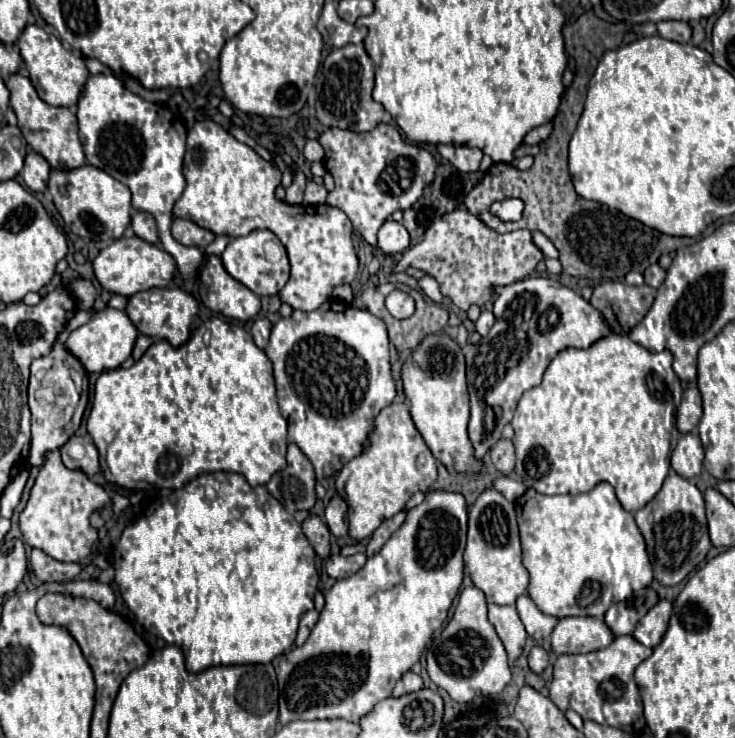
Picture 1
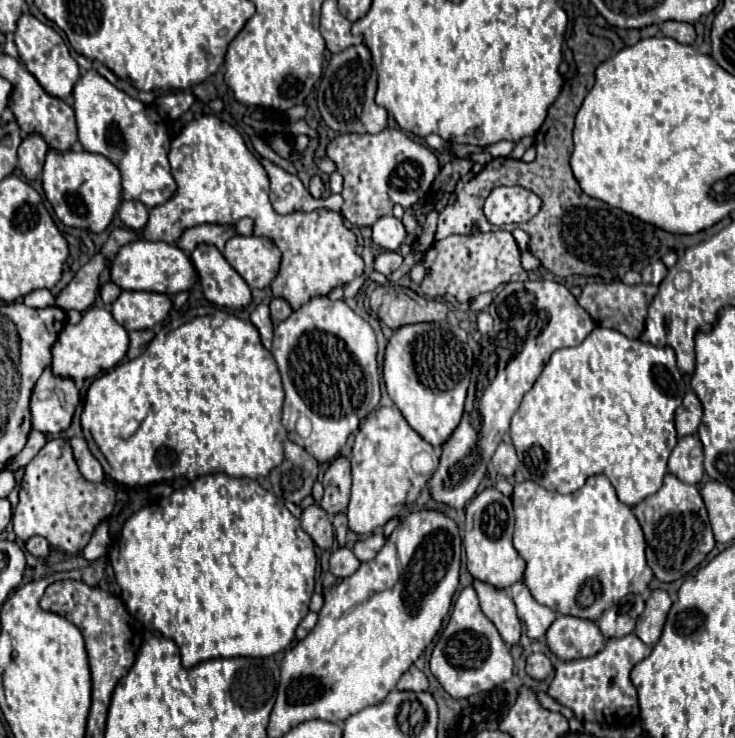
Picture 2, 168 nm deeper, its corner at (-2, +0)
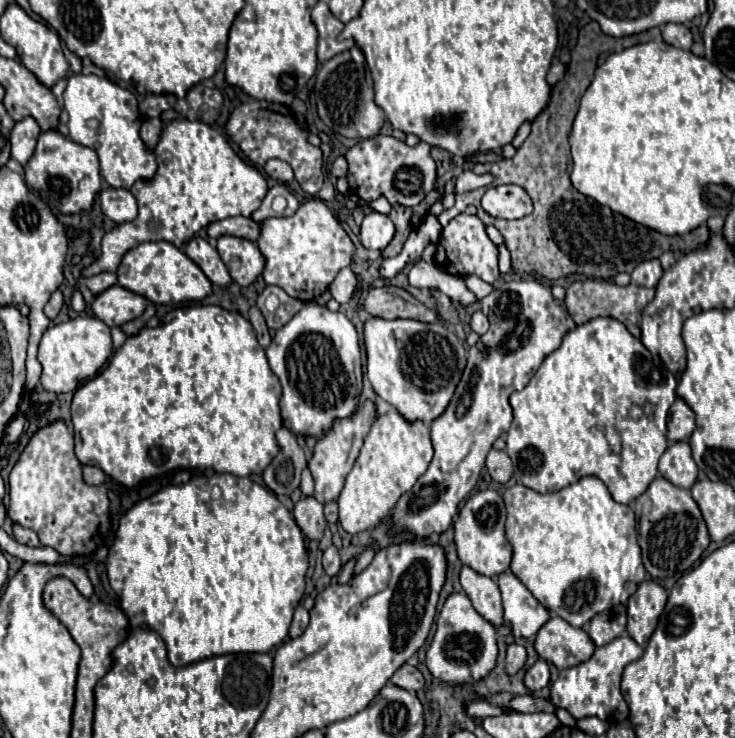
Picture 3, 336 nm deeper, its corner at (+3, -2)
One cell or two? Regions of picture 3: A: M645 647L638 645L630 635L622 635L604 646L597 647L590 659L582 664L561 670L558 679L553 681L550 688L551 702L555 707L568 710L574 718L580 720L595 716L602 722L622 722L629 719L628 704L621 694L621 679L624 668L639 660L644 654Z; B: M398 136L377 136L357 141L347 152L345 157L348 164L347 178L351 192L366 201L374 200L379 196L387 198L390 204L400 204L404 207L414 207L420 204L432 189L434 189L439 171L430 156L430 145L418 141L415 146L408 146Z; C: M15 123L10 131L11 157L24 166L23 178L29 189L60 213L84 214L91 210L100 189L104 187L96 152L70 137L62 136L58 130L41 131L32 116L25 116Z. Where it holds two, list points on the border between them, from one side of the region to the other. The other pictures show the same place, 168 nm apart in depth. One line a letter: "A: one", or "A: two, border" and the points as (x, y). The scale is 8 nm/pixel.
A: one
B: one
C: two, border (41, 131), (37, 136), (33, 152), (22, 164)

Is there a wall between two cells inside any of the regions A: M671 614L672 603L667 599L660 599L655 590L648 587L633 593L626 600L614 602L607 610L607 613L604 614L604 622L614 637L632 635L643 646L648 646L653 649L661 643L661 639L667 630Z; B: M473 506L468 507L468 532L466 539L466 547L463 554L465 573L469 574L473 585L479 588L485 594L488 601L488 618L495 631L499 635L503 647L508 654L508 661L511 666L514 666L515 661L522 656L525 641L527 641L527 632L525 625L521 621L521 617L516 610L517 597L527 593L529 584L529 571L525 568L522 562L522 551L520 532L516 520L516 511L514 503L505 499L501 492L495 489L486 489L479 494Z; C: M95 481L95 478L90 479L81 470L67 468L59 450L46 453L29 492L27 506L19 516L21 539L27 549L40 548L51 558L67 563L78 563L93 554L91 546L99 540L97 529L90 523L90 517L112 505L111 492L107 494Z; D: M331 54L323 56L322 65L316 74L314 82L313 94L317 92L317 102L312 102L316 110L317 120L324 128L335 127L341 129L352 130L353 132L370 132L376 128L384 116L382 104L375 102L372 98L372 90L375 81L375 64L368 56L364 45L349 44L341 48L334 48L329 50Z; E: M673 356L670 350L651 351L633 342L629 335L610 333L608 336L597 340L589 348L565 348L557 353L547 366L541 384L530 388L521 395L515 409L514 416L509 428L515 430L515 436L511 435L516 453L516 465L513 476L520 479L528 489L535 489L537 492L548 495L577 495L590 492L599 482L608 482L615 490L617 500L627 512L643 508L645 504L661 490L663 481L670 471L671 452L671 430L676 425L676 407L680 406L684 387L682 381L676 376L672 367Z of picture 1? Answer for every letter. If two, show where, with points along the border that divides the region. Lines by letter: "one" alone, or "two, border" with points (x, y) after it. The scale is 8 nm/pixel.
A: two, border (660, 599), (638, 620), (632, 630), (632, 634)
B: two, border (488, 603), (502, 604), (515, 605)
C: one
D: one
E: one

